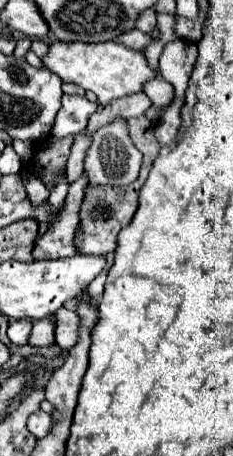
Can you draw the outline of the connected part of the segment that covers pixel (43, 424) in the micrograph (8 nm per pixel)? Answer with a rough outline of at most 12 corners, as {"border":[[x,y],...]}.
{"border":[[37,411],[29,415],[27,429],[43,439],[53,429],[53,417]]}

